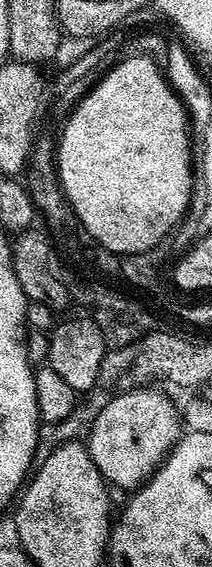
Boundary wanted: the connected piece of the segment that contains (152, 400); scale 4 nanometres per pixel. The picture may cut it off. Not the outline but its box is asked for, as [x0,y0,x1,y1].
[86,388,182,492]

